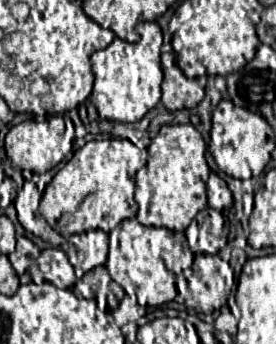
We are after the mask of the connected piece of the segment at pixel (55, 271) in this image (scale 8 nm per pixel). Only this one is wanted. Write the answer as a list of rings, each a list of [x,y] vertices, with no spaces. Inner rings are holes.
[[[60,248],[43,250],[28,269],[32,282],[49,282],[60,289],[70,288],[78,280],[66,253]]]

